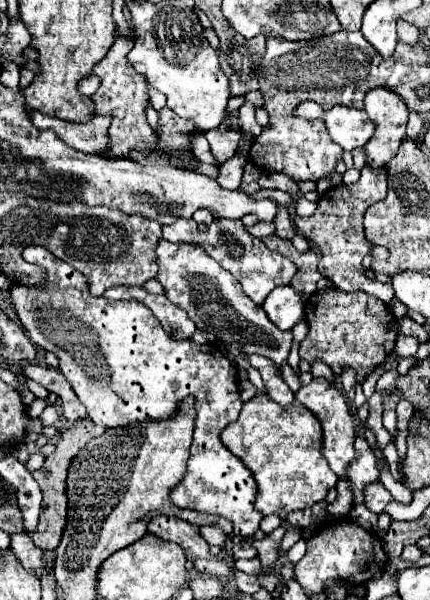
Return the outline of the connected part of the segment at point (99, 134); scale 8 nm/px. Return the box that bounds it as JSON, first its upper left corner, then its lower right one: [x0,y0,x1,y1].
[32,112,112,158]

